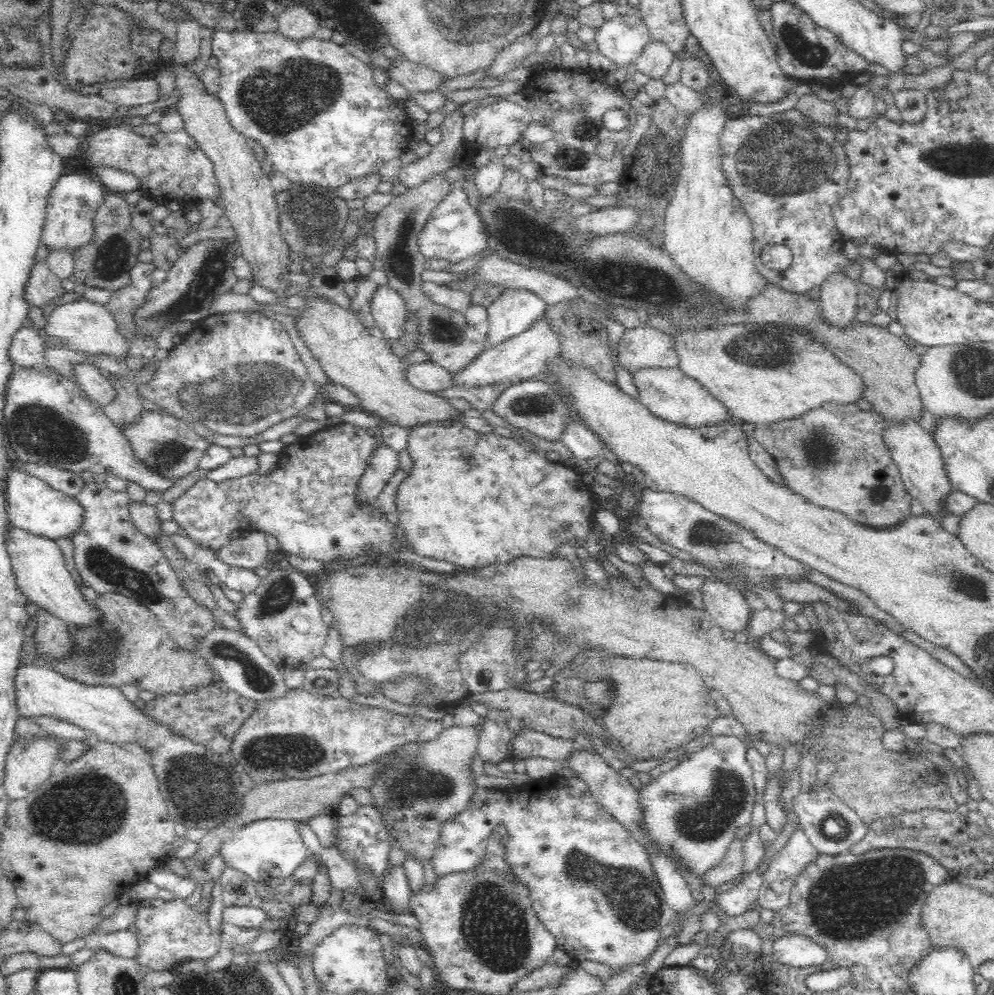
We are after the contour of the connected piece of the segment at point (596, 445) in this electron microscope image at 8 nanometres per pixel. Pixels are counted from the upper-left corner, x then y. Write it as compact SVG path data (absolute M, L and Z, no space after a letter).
M574 422L572 426L568 426L562 434L560 440L566 444L568 450L572 454L576 454L578 458L588 459L600 456L602 458L610 457L611 454L606 443L596 434L592 432L586 424L582 422Z

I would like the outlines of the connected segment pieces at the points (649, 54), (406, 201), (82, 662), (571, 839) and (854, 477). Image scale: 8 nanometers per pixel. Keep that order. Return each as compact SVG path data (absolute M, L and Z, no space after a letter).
M653 41L644 48L644 52L633 64L638 72L649 76L652 80L660 80L666 76L672 62L674 53L664 43Z
M446 171L436 174L405 193L395 196L394 200L378 212L374 220L377 254L388 278L387 287L398 292L407 304L407 316L416 316L418 324L418 348L430 357L429 361L446 368L452 375L461 374L488 347L486 337L470 325L464 312L434 305L425 294L425 284L420 279L424 272L426 258L421 252L419 233L424 231L433 208L443 199L452 183L446 181Z
M108 591L94 601L94 604L100 607L104 615L104 624L102 628L94 628L94 630L73 629L74 638L76 638L76 654L68 662L60 662L54 666L54 670L60 674L90 686L134 685L139 690L148 690L156 695L188 692L191 686L196 688L206 686L216 679L214 667L210 665L208 659L180 649L164 630L156 614L140 601L118 592Z
M553 775L546 779L531 780L526 784L520 784L517 787L512 785L505 789L476 789L474 796L470 800L470 804L468 804L468 808L458 814L454 820L450 820L450 822L444 824L441 844L435 853L434 860L432 860L433 870L436 876L442 877L450 873L468 872L468 870L478 868L487 856L487 840L491 836L491 832L496 826L496 823L500 821L506 825L506 829L509 832L503 856L507 870L513 876L515 882L527 889L527 895L530 897L532 908L540 919L540 922L555 938L557 946L564 950L571 959L578 960L579 962L583 960L600 962L600 964L604 964L610 970L609 976L620 974L624 970L631 970L636 965L644 965L644 962L648 961L648 958L654 954L654 950L662 943L662 936L660 934L662 928L670 923L676 924L678 922L677 913L665 901L664 891L660 886L658 875L656 875L656 871L652 867L652 861L649 858L649 852L645 849L645 846L642 846L641 842L636 841L624 825L621 825L608 811L604 810L604 807L599 802L596 802L596 799L591 795L590 789L585 786L583 781L580 781L578 778L572 778L572 776L566 778L566 776Z
M833 402L808 410L800 418L759 426L757 436L766 452L776 461L778 471L788 481L792 492L807 498L811 504L846 515L856 524L875 529L891 529L908 518L912 497L903 485L898 465L892 459L883 431L889 421L874 410L864 411L856 403L837 405Z

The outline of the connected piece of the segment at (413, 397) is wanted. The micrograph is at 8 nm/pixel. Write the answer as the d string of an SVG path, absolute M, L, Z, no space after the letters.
M323 297L308 298L306 304L308 308L304 309L296 319L296 329L302 337L302 341L312 352L313 357L318 359L318 363L320 363L329 382L333 385L342 384L350 392L354 392L360 398L359 405L362 410L365 410L366 413L376 414L385 424L401 426L406 430L415 429L416 426L431 425L432 422L440 426L444 426L448 422L462 423L464 420L463 412L454 408L449 398L421 391L408 382L406 378L407 364L393 354L383 338L372 336L350 309L346 310Z

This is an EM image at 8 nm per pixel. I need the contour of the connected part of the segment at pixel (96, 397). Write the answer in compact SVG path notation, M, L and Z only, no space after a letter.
M76 364L74 377L75 382L88 399L102 409L118 398L116 387L110 383L108 378L102 376L101 370L91 366L91 364Z

